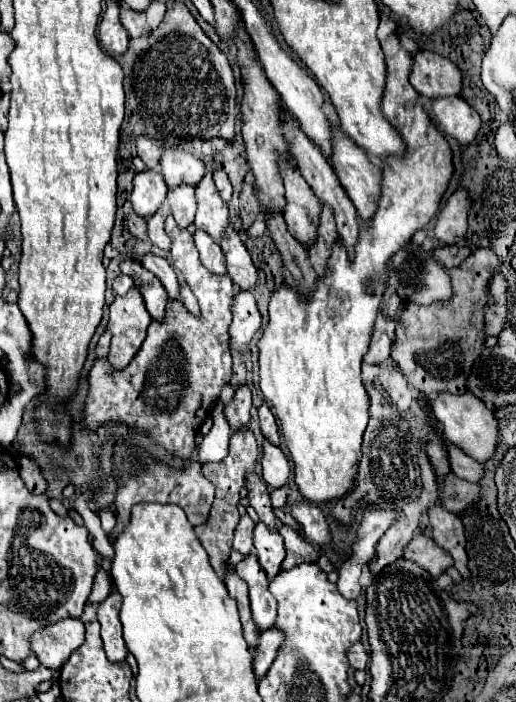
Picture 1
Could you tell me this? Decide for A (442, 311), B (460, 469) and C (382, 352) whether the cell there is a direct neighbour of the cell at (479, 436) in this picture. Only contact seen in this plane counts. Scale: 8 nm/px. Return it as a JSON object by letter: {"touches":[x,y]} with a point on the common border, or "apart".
{"A":{"touches":[449,391]},"B":{"touches":[463,450]},"C":"apart"}

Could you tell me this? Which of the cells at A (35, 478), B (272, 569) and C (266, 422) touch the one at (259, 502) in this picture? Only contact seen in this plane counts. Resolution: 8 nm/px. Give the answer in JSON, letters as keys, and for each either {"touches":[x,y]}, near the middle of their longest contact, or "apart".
{"A":"apart","B":{"touches":[267,524]},"C":"apart"}

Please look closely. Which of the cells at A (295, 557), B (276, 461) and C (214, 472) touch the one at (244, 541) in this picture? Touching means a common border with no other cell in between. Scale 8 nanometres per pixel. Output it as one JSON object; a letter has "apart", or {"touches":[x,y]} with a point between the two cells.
{"A":"apart","B":"apart","C":{"touches":[233,533]}}

